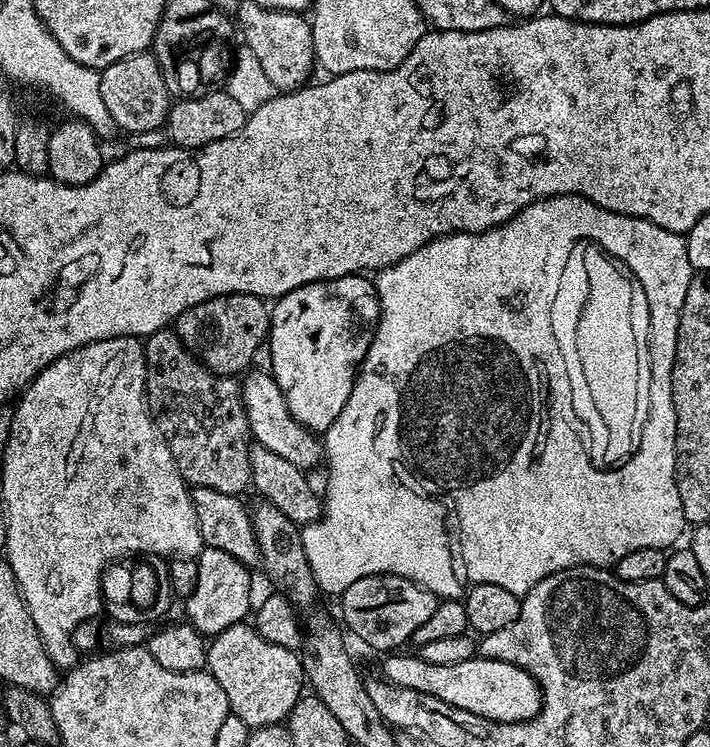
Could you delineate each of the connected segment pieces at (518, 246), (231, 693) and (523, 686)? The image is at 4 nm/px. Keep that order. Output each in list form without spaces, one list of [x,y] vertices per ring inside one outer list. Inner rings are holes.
[[[551,196],[545,200],[534,202],[526,206],[514,218],[510,218],[505,224],[500,224],[496,228],[487,228],[484,232],[452,232],[449,236],[439,236],[437,240],[426,242],[414,254],[402,258],[390,268],[381,268],[375,273],[374,283],[378,302],[380,303],[380,320],[376,324],[376,333],[370,342],[370,350],[366,350],[364,363],[360,365],[359,372],[356,373],[354,390],[350,390],[350,398],[346,398],[346,406],[342,406],[342,414],[338,414],[336,421],[322,433],[322,456],[328,460],[328,485],[322,488],[322,515],[319,520],[312,524],[303,525],[300,528],[302,538],[302,550],[306,550],[306,562],[310,562],[310,570],[314,574],[314,582],[321,593],[329,592],[333,598],[344,595],[344,591],[358,578],[363,576],[401,576],[407,580],[412,580],[415,584],[421,584],[426,590],[430,590],[437,598],[460,598],[474,584],[489,584],[490,586],[503,586],[510,590],[510,594],[524,597],[538,582],[542,582],[550,574],[560,572],[564,568],[575,568],[577,566],[587,566],[589,568],[607,569],[614,566],[626,554],[633,550],[646,550],[647,548],[671,549],[676,539],[686,532],[686,521],[682,514],[682,498],[678,494],[676,485],[676,411],[672,401],[672,367],[676,361],[676,339],[678,338],[678,326],[680,325],[680,311],[682,302],[686,302],[686,290],[690,290],[690,282],[694,275],[694,269],[690,262],[688,253],[688,241],[679,232],[662,230],[649,220],[643,220],[637,216],[627,216],[626,214],[614,214],[594,202],[590,202],[584,196]],[[576,236],[596,236],[600,244],[608,244],[616,256],[624,256],[632,268],[636,268],[636,276],[644,280],[644,288],[648,288],[648,300],[652,300],[652,416],[648,416],[648,428],[644,428],[644,448],[640,448],[640,456],[624,468],[624,472],[612,472],[612,476],[600,476],[600,472],[592,472],[588,468],[588,460],[584,460],[584,452],[580,452],[580,444],[576,444],[576,436],[572,436],[572,428],[568,428],[568,380],[564,380],[564,364],[560,364],[560,352],[556,352],[556,344],[552,344],[552,328],[548,328],[548,304],[552,304],[552,296],[556,296],[556,280],[560,280],[560,264],[564,264],[564,256],[568,256],[568,248],[572,248],[572,240]]]
[[[248,622],[235,624],[216,633],[211,637],[207,649],[206,670],[226,693],[226,702],[231,715],[242,718],[242,722],[246,722],[246,726],[250,729],[265,728],[271,724],[284,724],[287,721],[288,715],[294,710],[294,706],[299,702],[306,688],[304,667],[299,655],[293,649],[274,646],[274,642],[266,642],[266,638],[262,638],[262,634],[258,634],[255,626]]]
[[[403,652],[383,657],[383,679],[396,688],[418,690],[450,706],[458,706],[458,710],[470,710],[470,714],[478,714],[478,718],[507,724],[533,720],[544,705],[544,694],[540,691],[540,683],[526,670],[505,660],[491,660],[477,654],[466,662],[438,666],[434,662],[426,662],[418,654],[412,653],[411,656],[410,653]]]

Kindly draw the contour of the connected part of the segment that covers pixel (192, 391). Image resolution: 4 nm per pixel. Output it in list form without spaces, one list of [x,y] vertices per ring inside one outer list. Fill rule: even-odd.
[[[171,327],[158,330],[144,340],[144,365],[148,371],[148,410],[152,413],[157,430],[168,444],[170,454],[174,454],[174,462],[185,484],[192,488],[218,490],[218,494],[231,496],[240,496],[244,491],[249,491],[252,483],[250,450],[253,445],[250,443],[246,410],[240,397],[241,381],[234,376],[219,376],[211,372],[189,352]]]

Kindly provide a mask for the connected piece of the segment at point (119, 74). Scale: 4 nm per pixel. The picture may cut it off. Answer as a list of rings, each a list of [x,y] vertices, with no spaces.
[[[151,51],[135,52],[126,58],[118,58],[118,62],[100,72],[100,81],[102,102],[106,102],[121,133],[158,130],[167,125],[170,107],[168,83],[164,81],[164,71]]]

